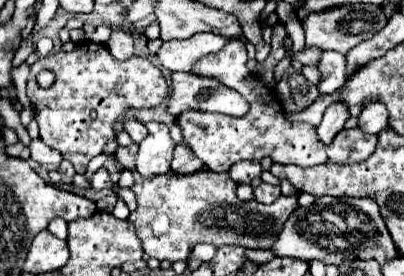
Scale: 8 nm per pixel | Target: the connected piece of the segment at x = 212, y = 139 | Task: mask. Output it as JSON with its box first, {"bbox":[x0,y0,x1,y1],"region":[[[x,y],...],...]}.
{"bbox":[176,41,376,173],"region":[[[228,41],[218,53],[210,53],[198,59],[192,67],[192,73],[218,79],[222,85],[236,89],[250,103],[250,113],[240,119],[204,111],[184,111],[182,115],[176,117],[176,123],[180,125],[184,135],[184,143],[194,151],[194,155],[198,155],[204,161],[206,169],[214,173],[224,173],[238,161],[244,159],[262,161],[264,157],[270,157],[274,163],[280,165],[300,165],[300,167],[314,167],[326,161],[352,165],[372,155],[372,151],[376,149],[376,135],[362,133],[358,127],[340,131],[328,147],[320,147],[320,143],[316,143],[316,129],[308,123],[288,121],[276,93],[270,91],[260,79],[256,79],[246,69],[246,61],[248,61],[246,45],[240,41]]]}

